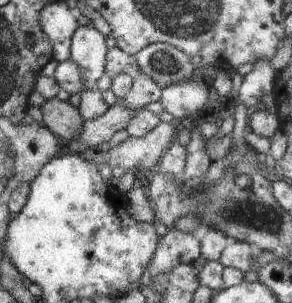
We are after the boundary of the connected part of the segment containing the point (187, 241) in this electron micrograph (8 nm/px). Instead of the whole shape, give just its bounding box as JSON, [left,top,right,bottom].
[149,226,201,276]

